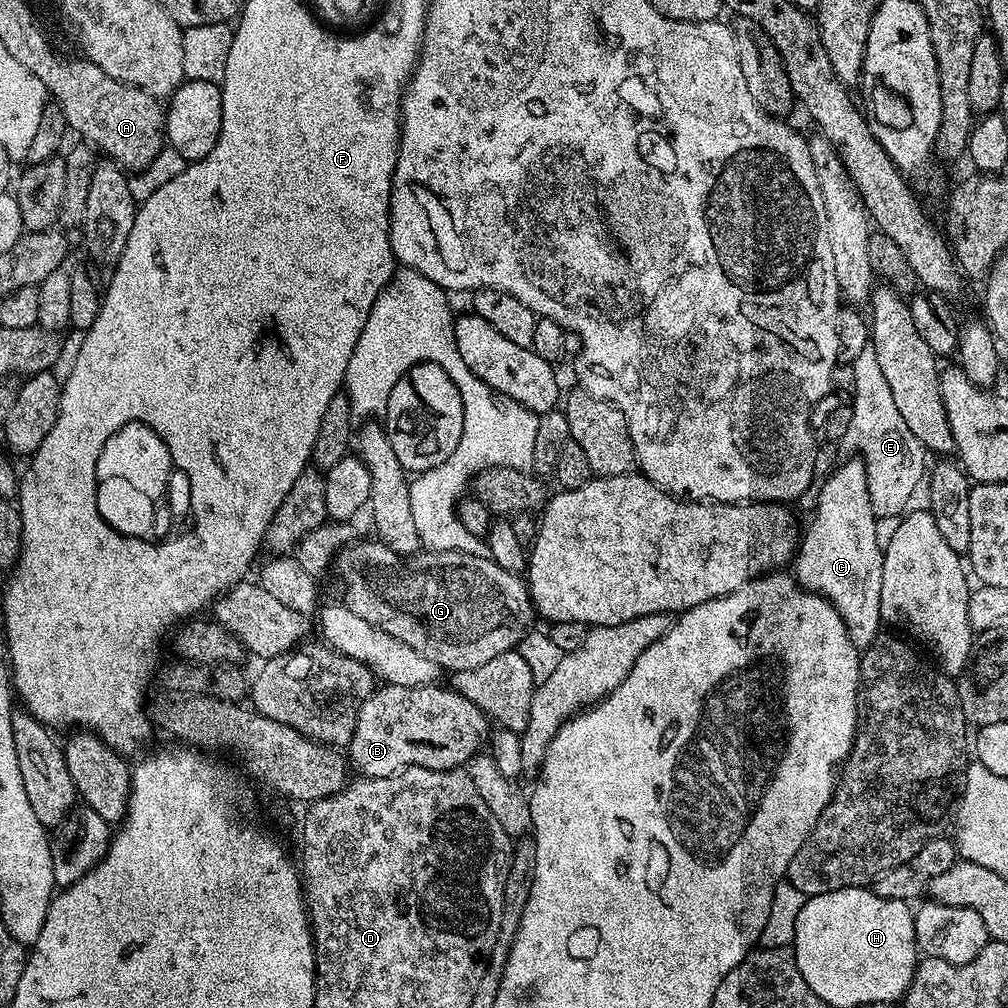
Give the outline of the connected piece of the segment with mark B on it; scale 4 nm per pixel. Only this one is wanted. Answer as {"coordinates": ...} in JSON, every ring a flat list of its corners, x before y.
{"coordinates":[[381,683,376,691,362,702,358,710,358,718,354,726,354,734,346,745,346,756,351,767,356,768,361,777,393,776,404,768,429,768,430,770,446,770,467,765,473,756,485,747,490,736,490,721,483,710,474,706,470,698,462,698,462,694,452,691,451,687,440,688,436,684,427,684,421,688,414,686,394,686]]}

